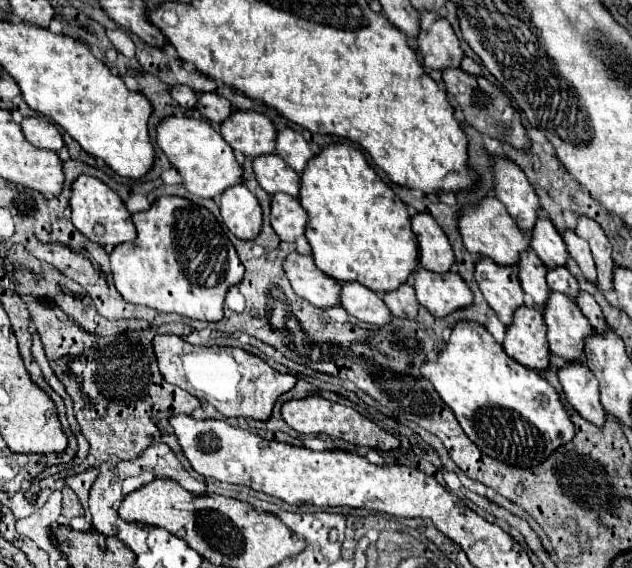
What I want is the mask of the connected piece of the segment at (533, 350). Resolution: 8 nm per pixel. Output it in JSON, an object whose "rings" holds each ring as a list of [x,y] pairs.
{"rings":[[[521,305],[513,313],[513,323],[507,325],[503,339],[505,353],[529,369],[549,367],[549,345],[545,337],[543,313]]]}

